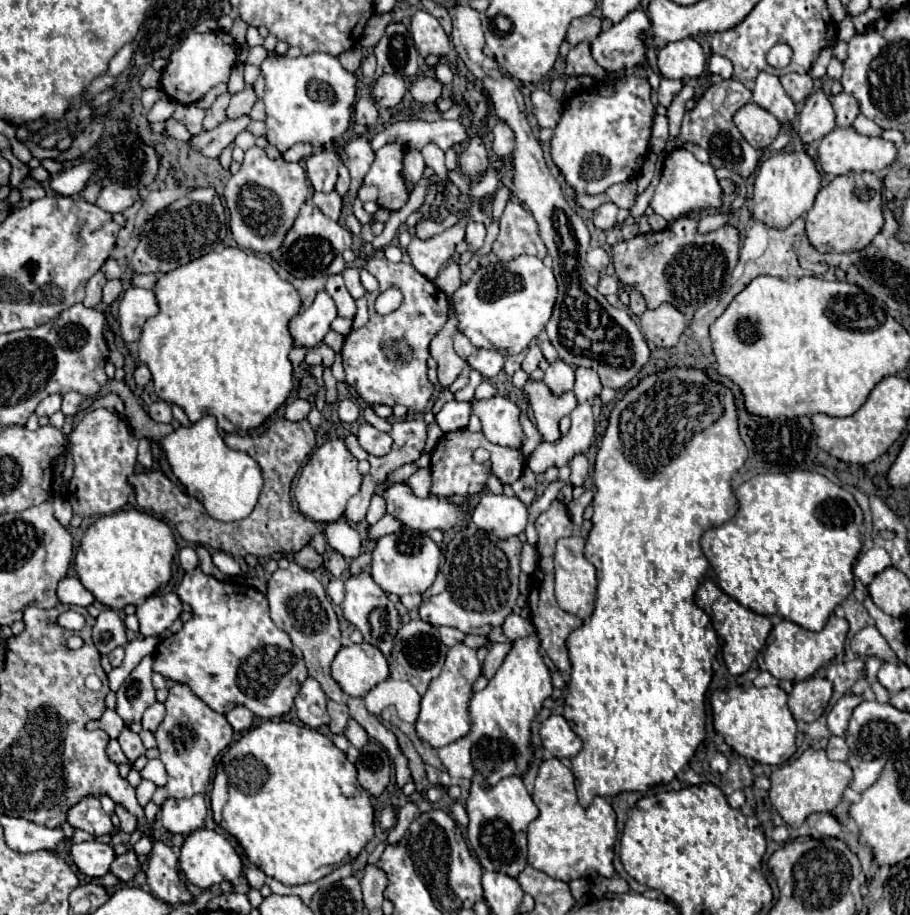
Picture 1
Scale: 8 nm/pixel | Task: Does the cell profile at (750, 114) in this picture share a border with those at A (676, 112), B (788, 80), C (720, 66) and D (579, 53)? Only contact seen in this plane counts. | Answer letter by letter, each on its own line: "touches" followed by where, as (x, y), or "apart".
A: apart
B: apart
C: apart
D: apart

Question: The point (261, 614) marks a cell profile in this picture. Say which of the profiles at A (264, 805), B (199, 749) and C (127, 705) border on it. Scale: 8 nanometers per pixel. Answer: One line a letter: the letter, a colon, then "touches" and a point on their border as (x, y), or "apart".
A: touches (272, 719)
B: touches (198, 696)
C: touches (153, 662)

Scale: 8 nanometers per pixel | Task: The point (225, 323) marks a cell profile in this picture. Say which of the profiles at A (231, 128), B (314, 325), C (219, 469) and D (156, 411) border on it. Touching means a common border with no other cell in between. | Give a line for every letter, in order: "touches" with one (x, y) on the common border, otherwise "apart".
A: apart
B: touches (288, 328)
C: touches (214, 417)
D: touches (165, 400)

